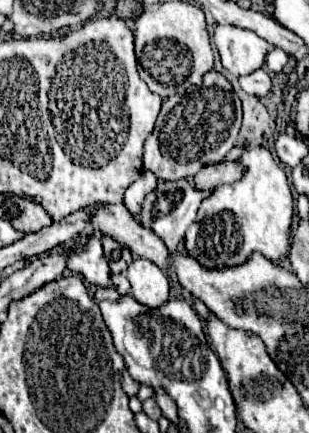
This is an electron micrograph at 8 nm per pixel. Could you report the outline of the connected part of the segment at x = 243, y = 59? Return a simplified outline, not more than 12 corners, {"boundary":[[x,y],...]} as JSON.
{"boundary":[[216,23],[212,39],[236,77],[260,69],[276,45]]}

